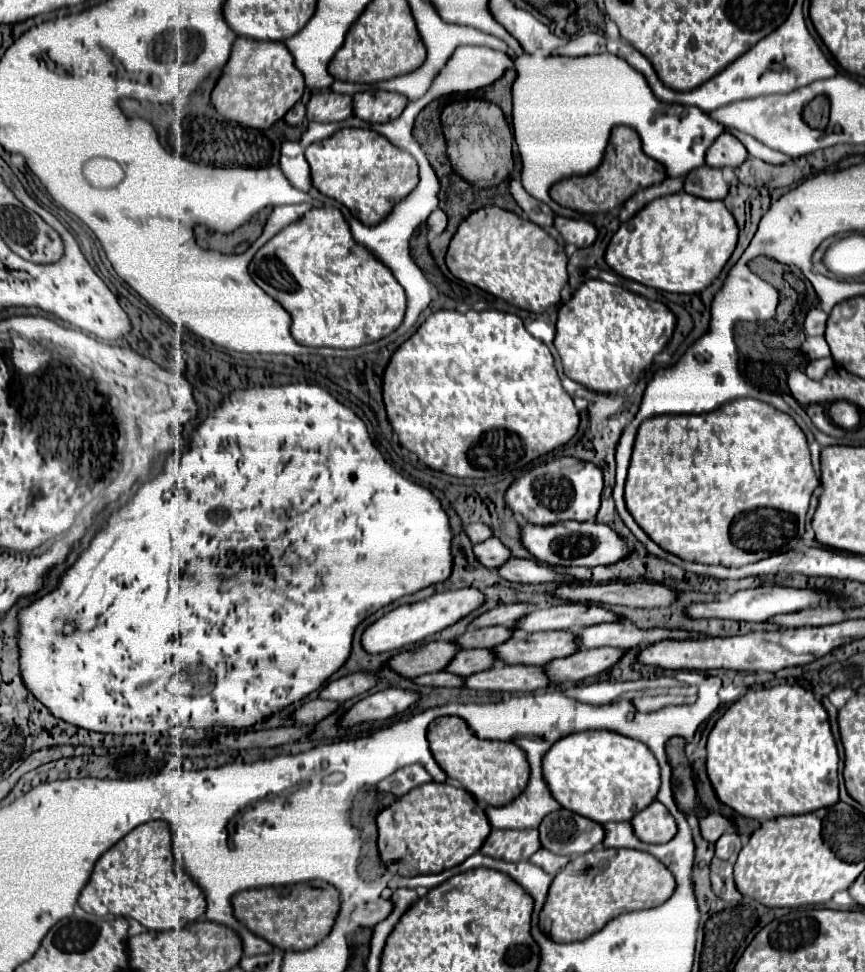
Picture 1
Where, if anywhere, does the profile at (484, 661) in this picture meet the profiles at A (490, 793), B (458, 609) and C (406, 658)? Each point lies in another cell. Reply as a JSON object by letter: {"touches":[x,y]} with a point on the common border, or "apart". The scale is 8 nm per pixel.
{"A":"apart","B":"apart","C":{"touches":[453,658]}}

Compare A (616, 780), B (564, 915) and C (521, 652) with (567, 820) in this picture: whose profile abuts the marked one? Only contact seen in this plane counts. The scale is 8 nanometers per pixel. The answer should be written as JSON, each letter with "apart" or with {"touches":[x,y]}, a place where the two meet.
{"A":{"touches":[582,815]},"B":{"touches":[587,851]},"C":"apart"}

